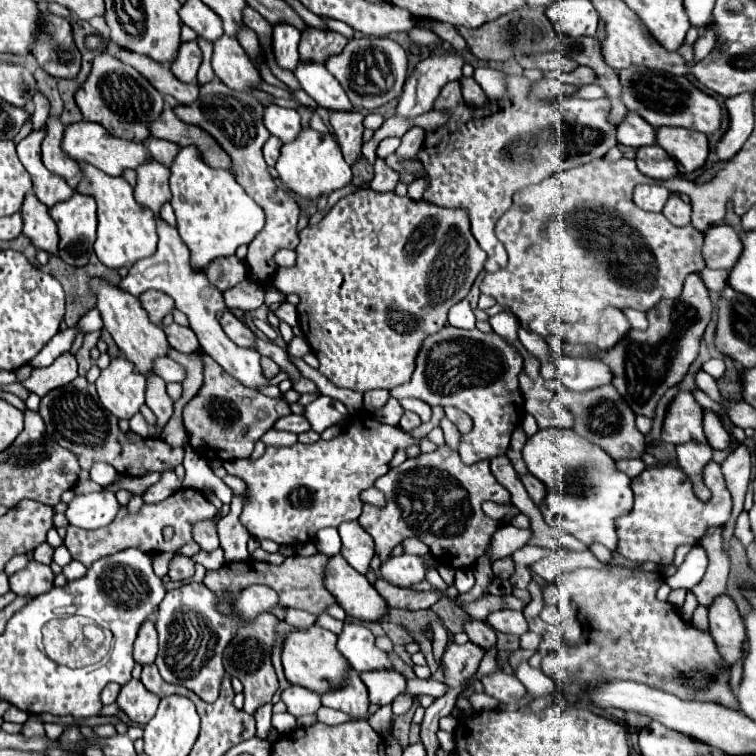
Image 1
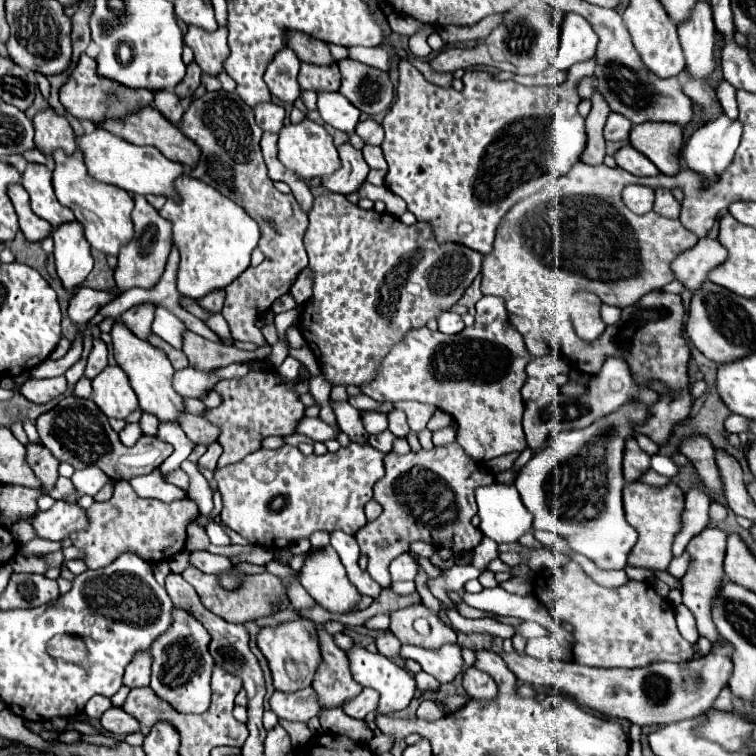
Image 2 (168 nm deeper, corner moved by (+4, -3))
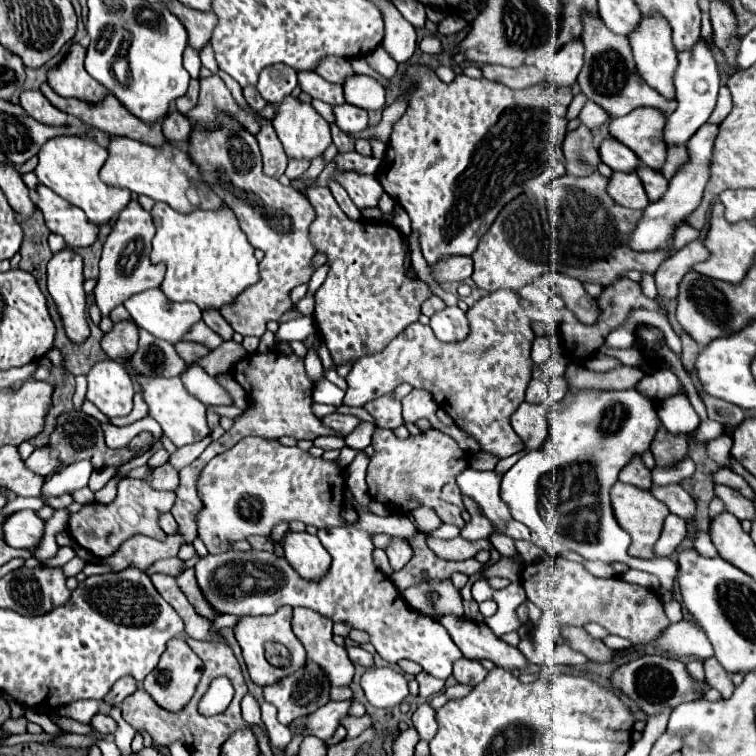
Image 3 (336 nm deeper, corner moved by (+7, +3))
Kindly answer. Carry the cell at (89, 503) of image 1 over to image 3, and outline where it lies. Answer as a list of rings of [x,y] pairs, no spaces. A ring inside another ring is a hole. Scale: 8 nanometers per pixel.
[[[21,510],[3,522],[3,540],[11,548],[31,548],[43,538],[45,522],[33,510]]]

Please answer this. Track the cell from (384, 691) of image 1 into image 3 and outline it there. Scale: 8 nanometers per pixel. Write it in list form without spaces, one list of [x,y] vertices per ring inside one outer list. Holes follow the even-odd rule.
[[[351,700],[325,704],[315,714],[309,714],[307,720],[299,728],[295,728],[295,734],[317,736],[321,740],[329,740],[333,736],[335,728],[339,726],[339,720],[349,712],[349,706],[351,706]]]

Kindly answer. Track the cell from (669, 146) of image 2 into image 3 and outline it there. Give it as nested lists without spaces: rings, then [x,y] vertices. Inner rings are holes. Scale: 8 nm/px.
[[[635,108],[635,112],[609,122],[609,134],[655,170],[659,170],[667,158],[667,148],[661,138],[663,128],[665,118],[657,108]]]

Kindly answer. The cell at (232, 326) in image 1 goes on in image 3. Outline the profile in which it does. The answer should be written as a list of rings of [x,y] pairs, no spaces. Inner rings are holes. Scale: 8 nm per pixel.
[[[201,320],[201,322],[197,322],[197,324],[193,324],[193,328],[191,328],[191,332],[187,332],[185,336],[183,336],[183,340],[187,340],[187,342],[197,342],[197,344],[203,344],[205,348],[209,348],[209,350],[213,350],[213,348],[217,348],[219,344],[223,344],[223,340]]]

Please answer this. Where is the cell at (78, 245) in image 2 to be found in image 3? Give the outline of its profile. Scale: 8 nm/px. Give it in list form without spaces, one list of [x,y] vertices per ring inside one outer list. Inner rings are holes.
[[[69,248],[53,254],[53,258],[49,260],[49,266],[47,266],[47,290],[57,306],[57,312],[61,316],[67,338],[73,344],[81,344],[91,332],[87,326],[87,314],[85,314],[87,300],[85,300],[85,290],[83,290],[83,260],[81,260],[81,256],[77,256]]]

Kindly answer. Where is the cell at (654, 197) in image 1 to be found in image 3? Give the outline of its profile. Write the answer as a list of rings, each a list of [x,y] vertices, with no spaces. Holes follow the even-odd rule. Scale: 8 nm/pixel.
[[[613,172],[613,176],[609,178],[609,184],[607,184],[607,192],[611,194],[611,198],[617,204],[621,204],[625,208],[641,210],[647,206],[645,188],[635,172],[631,172],[631,174]]]

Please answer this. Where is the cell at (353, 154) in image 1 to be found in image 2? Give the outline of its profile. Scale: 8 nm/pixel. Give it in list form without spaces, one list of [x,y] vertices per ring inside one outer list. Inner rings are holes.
[[[348,142],[338,146],[338,154],[340,154],[340,162],[342,168],[338,172],[334,172],[332,176],[324,178],[322,184],[332,190],[332,192],[340,192],[340,194],[350,194],[356,192],[358,186],[366,180],[368,176],[368,166],[362,158],[360,150],[354,150],[354,146],[350,146]]]

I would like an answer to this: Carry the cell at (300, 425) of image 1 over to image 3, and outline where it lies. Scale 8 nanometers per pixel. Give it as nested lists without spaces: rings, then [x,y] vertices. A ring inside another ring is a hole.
[[[335,412],[335,414],[325,416],[325,418],[323,418],[323,424],[331,426],[333,430],[341,432],[343,436],[347,436],[347,434],[353,432],[355,424],[361,424],[361,420],[359,420],[357,416],[345,416],[345,414],[337,414],[337,412]]]

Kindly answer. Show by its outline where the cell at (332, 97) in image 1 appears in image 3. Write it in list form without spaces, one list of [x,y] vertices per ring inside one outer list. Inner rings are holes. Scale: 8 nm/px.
[[[341,104],[341,106],[333,106],[333,110],[335,110],[337,126],[343,132],[361,132],[369,126],[369,116],[363,108],[357,108],[351,104]]]

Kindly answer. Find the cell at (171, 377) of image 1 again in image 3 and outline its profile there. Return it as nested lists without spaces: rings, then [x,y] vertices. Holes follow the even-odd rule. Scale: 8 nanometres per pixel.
[[[191,366],[181,374],[181,380],[187,388],[187,392],[195,398],[199,398],[205,406],[231,406],[233,400],[227,394],[227,390],[209,376],[201,366]]]

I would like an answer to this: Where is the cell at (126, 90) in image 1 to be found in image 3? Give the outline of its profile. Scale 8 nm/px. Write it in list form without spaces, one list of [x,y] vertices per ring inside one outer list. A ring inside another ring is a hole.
[[[73,44],[67,58],[47,72],[49,86],[65,98],[79,98],[85,102],[99,102],[107,96],[107,90],[95,82],[83,66],[83,46]]]

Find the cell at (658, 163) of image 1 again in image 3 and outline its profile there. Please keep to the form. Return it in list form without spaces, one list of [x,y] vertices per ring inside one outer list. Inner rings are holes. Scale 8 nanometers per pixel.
[[[615,138],[603,140],[603,144],[599,146],[599,156],[603,164],[617,172],[635,172],[635,168],[639,166],[639,158],[635,156],[635,152]]]

